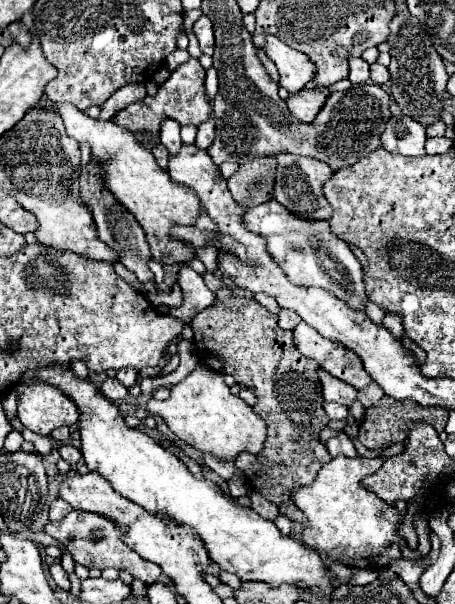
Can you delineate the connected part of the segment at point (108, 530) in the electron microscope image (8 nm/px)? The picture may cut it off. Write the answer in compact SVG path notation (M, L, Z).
M72 510L64 520L60 522L48 522L46 524L46 532L56 538L62 546L66 546L74 558L74 562L86 566L86 568L116 568L116 570L128 570L134 578L140 578L146 586L156 582L158 576L162 574L160 566L142 560L140 556L136 556L136 552L132 552L130 546L126 546L120 540L120 532L116 530L114 522L110 522L104 516L92 514L92 512L82 512L82 510Z

